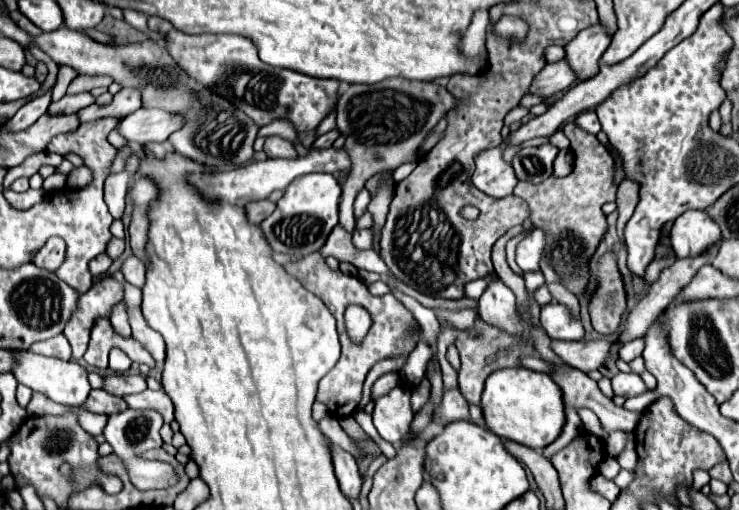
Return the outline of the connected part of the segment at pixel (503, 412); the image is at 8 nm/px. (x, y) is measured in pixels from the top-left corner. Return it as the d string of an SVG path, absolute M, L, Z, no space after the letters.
M524 367L500 369L486 379L482 393L482 413L486 427L500 439L516 441L530 449L544 449L550 445L564 427L564 403L562 391L548 373L530 371Z

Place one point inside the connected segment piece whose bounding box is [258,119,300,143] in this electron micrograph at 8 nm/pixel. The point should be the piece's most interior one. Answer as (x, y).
(282, 128)

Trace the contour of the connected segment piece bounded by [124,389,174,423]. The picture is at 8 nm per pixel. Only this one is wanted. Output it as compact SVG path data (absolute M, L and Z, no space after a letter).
M146 389L144 393L138 393L138 395L126 395L124 401L132 409L154 409L154 411L158 411L164 417L164 423L174 421L174 405L164 391Z

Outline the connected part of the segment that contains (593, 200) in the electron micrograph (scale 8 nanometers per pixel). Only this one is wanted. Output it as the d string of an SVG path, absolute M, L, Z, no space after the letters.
M568 121L562 127L564 135L570 139L570 149L574 153L574 169L568 177L550 177L546 181L542 181L540 185L532 185L532 183L524 183L520 181L514 189L514 195L524 199L530 205L530 221L536 229L542 229L546 235L546 245L544 245L544 257L540 257L540 271L548 283L564 283L564 287L568 287L568 291L572 291L574 295L582 297L586 293L586 285L588 285L588 261L590 257L596 253L608 223L606 223L606 215L602 213L602 205L608 201L616 199L616 185L612 181L612 157L606 151L606 147L596 139L596 135L590 135L586 131L582 131L580 127L576 127L572 121Z

